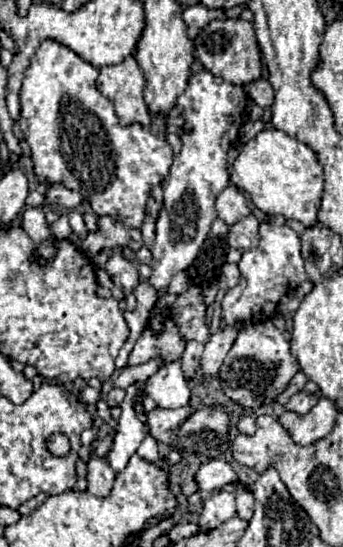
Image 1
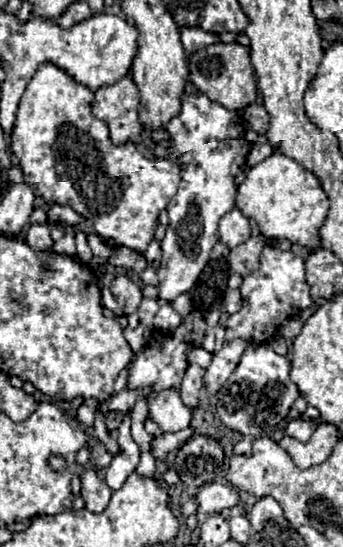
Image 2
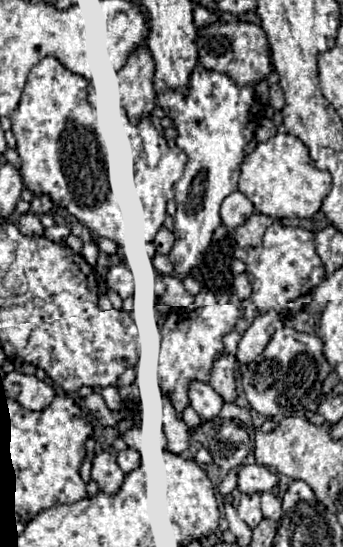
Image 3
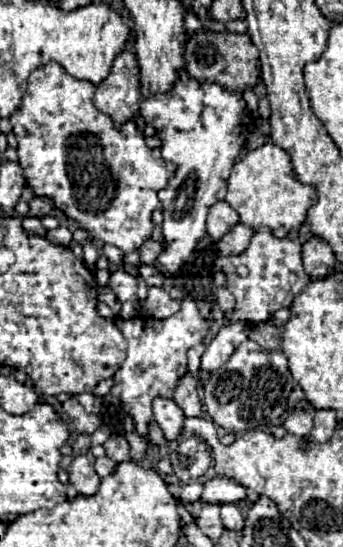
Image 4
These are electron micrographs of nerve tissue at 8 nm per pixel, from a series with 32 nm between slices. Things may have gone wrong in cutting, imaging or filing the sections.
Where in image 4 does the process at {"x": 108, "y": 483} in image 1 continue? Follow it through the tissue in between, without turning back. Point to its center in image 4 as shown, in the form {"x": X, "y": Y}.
{"x": 83, "y": 477}

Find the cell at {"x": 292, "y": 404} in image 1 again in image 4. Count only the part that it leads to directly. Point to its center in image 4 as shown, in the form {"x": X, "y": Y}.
{"x": 300, "y": 423}

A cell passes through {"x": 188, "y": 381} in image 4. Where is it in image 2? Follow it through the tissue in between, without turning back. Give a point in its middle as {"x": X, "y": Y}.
{"x": 191, "y": 384}

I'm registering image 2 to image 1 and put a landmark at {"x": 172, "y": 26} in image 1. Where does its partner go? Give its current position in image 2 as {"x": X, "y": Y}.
{"x": 170, "y": 49}

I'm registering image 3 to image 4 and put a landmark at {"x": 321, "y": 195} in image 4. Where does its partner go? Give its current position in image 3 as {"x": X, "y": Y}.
{"x": 335, "y": 181}

